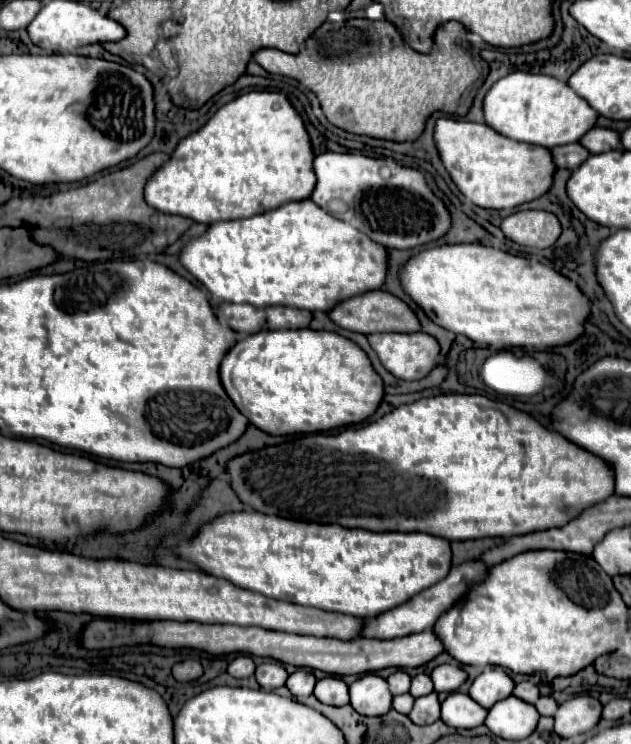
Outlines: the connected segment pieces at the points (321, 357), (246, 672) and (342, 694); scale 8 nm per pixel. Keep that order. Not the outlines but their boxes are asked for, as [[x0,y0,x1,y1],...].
[[220,329,384,435],[228,655,256,677],[314,677,348,705]]

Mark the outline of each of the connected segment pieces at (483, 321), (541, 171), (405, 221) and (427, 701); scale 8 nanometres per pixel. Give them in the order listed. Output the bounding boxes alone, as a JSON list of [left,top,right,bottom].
[[400,243,590,347],[434,119,552,209],[310,153,450,249],[408,693,440,725]]

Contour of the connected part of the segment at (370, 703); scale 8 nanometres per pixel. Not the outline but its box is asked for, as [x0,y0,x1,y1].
[350,675,392,715]

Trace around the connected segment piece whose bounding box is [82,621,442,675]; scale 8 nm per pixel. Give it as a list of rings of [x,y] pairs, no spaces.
[[[94,621],[86,627],[82,635],[82,643],[88,649],[106,649],[134,643],[154,643],[160,647],[192,647],[202,649],[212,655],[222,653],[248,653],[258,657],[272,657],[282,663],[290,663],[294,667],[310,667],[320,669],[330,675],[358,675],[366,671],[378,671],[384,667],[418,667],[434,659],[442,653],[442,647],[432,635],[432,631],[412,633],[398,639],[388,641],[370,641],[370,639],[350,639],[342,641],[336,637],[310,637],[310,635],[294,635],[268,631],[262,627],[238,627],[238,625],[202,625],[196,621],[154,621],[154,623],[118,623],[118,621]]]

